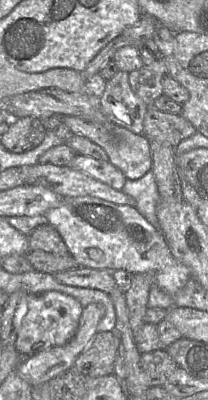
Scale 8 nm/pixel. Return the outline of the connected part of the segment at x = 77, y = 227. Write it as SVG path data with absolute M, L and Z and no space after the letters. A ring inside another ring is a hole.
M95 197L64 198L56 207L45 214L48 224L52 225L62 237L69 254L79 267L105 271L125 270L132 274L153 272L155 286L173 298L192 279L190 269L178 262L172 255L163 234L149 223L139 211L129 205L119 205Z

